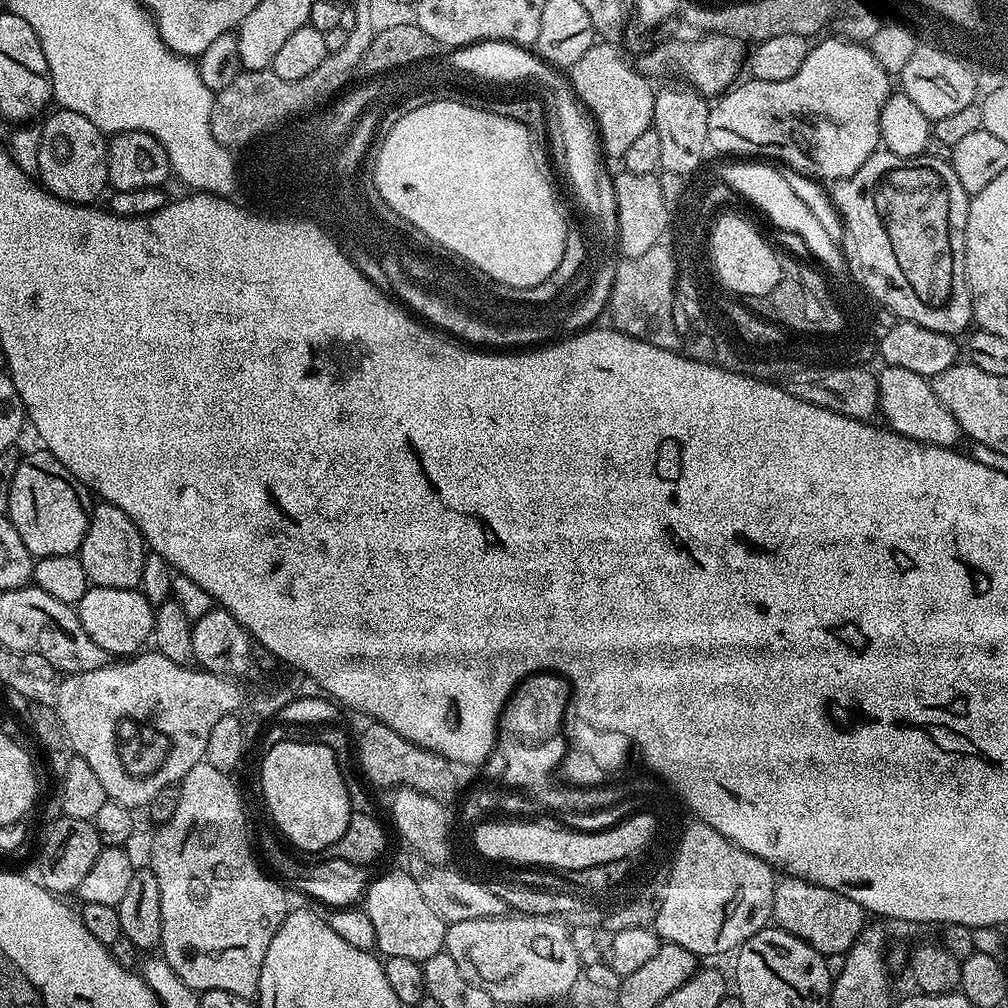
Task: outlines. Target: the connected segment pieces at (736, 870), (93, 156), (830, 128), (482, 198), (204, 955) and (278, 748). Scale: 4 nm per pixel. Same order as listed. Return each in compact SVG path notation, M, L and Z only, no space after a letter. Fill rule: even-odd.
M701 824L683 835L681 852L672 859L671 872L659 897L660 908L657 910L654 931L663 943L682 946L698 958L720 956L723 952L735 953L772 920L777 879L772 865L742 850L710 825Z
M60 108L53 116L45 115L44 124L39 125L40 141L38 142L38 180L43 187L47 188L53 196L59 200L65 200L71 204L91 205L100 195L104 188L109 187L108 182L108 140L105 133L90 122L90 118L82 118L82 114L74 114L70 110Z
M833 38L834 40L824 40L821 44L813 43L808 49L808 57L806 62L802 62L802 67L798 69L798 74L794 74L794 78L786 78L786 82L762 82L761 80L753 80L751 78L745 79L746 82L737 83L735 86L728 89L723 93L726 97L726 104L736 104L738 102L746 102L748 106L742 106L742 108L748 108L744 118L718 118L720 122L716 122L714 118L714 126L708 126L708 136L726 136L726 146L728 146L728 154L731 154L734 150L732 144L746 144L744 148L746 150L746 158L756 158L756 150L750 150L750 148L762 148L762 158L767 158L772 162L779 162L781 165L793 168L798 172L802 172L807 176L811 176L820 182L835 182L837 180L845 180L848 176L853 176L858 168L862 166L862 162L866 162L866 158L870 158L881 147L882 141L880 138L880 115L882 110L886 106L889 96L894 92L894 80L891 75L888 74L883 66L876 61L875 54L872 53L863 43L851 43L847 39Z
M434 101L416 110L411 110L405 117L398 119L388 129L384 141L380 144L380 150L376 155L375 183L377 190L402 216L408 219L423 234L428 234L436 243L440 243L446 250L456 256L467 260L478 270L485 272L490 278L500 283L509 284L512 287L538 286L550 274L554 274L554 266L558 266L558 258L562 258L564 243L568 237L569 229L564 228L564 216L556 205L556 196L536 161L536 152L532 149L533 133L524 125L509 117L499 116L496 113L488 113L486 110L476 109L472 105L466 105L462 101Z
M207 762L195 764L185 774L178 785L181 790L178 810L174 810L168 821L155 829L150 867L158 878L162 894L162 934L159 942L159 947L164 948L162 959L197 994L206 990L230 990L230 994L252 1000L260 991L266 950L288 916L290 905L287 894L280 889L281 881L271 875L264 876L248 845L244 800L232 779L229 773L214 770L214 766Z
M306 739L280 742L264 753L264 761L260 764L260 788L277 830L296 848L323 853L342 838L353 813L335 750Z

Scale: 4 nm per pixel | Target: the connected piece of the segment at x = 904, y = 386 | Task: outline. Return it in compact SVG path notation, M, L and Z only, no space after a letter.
M884 366L879 369L876 381L880 391L879 415L884 415L883 423L893 432L902 434L911 440L923 444L937 444L943 448L956 448L962 433L954 414L938 402L938 394L934 394L931 379L922 374L913 374L910 370L902 370L902 366Z

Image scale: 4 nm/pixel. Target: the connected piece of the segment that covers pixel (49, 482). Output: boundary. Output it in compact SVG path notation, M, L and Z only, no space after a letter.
M39 451L20 456L20 464L14 470L14 482L10 482L6 515L33 557L75 556L82 546L90 519L89 505L84 505L85 493L74 474L70 474L54 454Z

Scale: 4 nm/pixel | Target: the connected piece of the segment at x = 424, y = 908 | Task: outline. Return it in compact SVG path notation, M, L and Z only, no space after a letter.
M407 871L388 872L377 880L375 877L367 886L362 907L374 926L375 951L381 957L414 958L423 962L444 951L446 922L430 910L426 898L422 898L414 878L410 878Z

